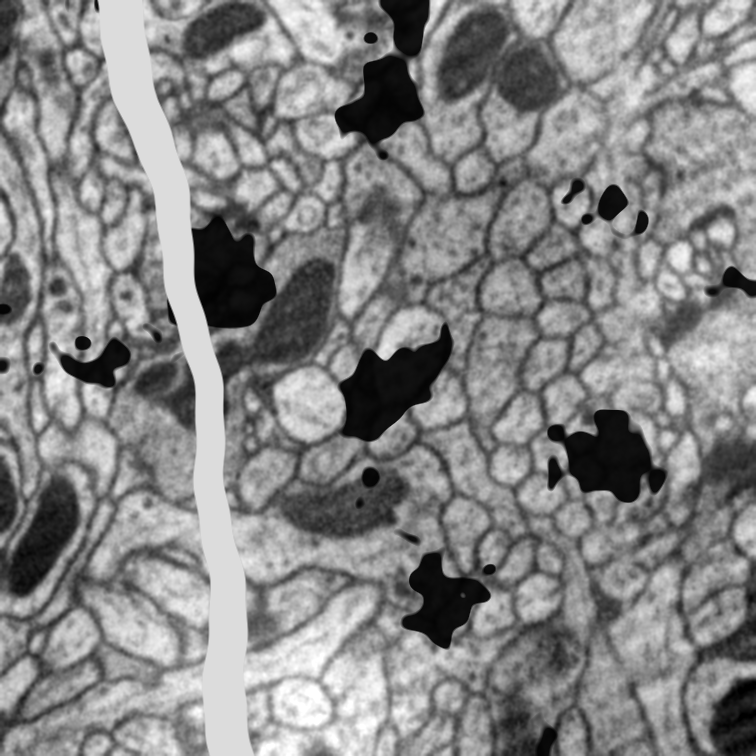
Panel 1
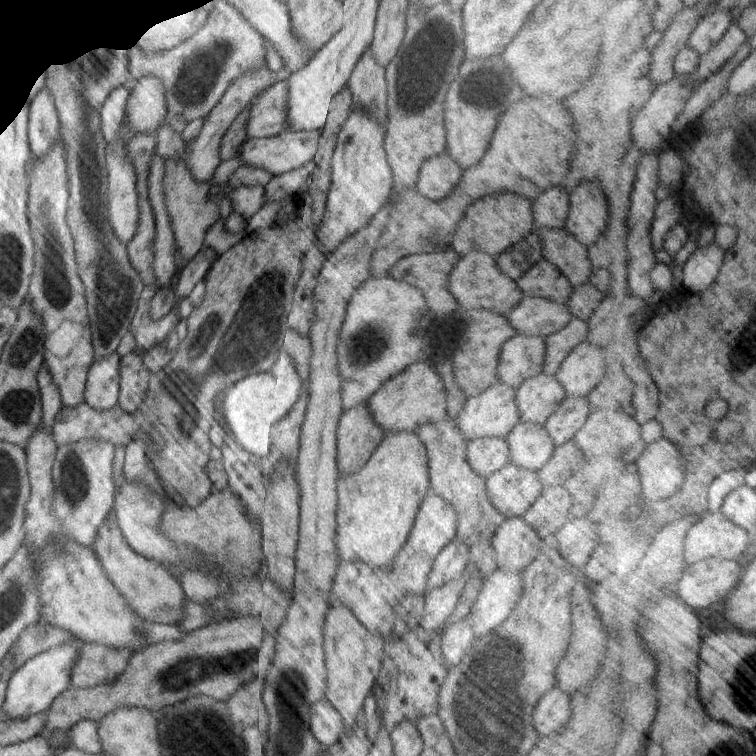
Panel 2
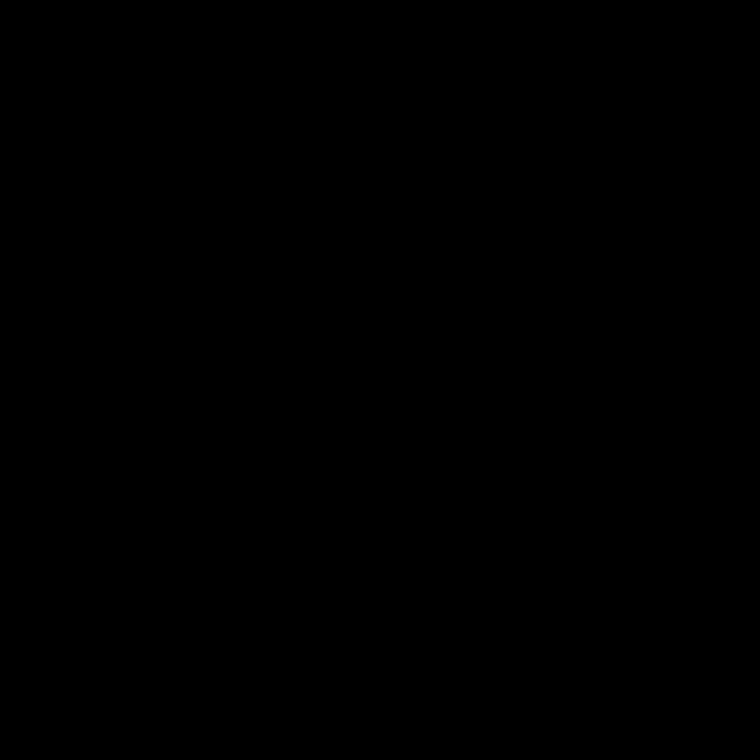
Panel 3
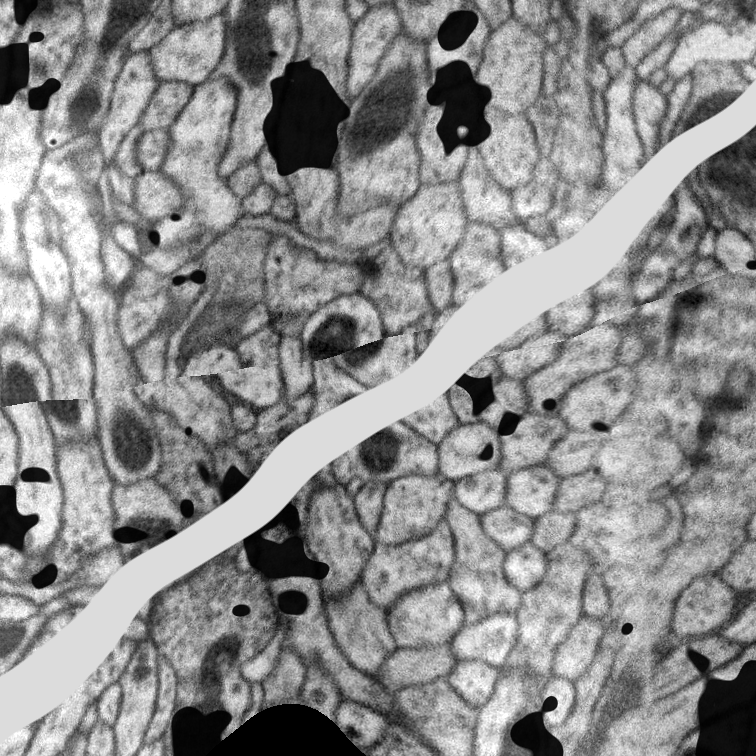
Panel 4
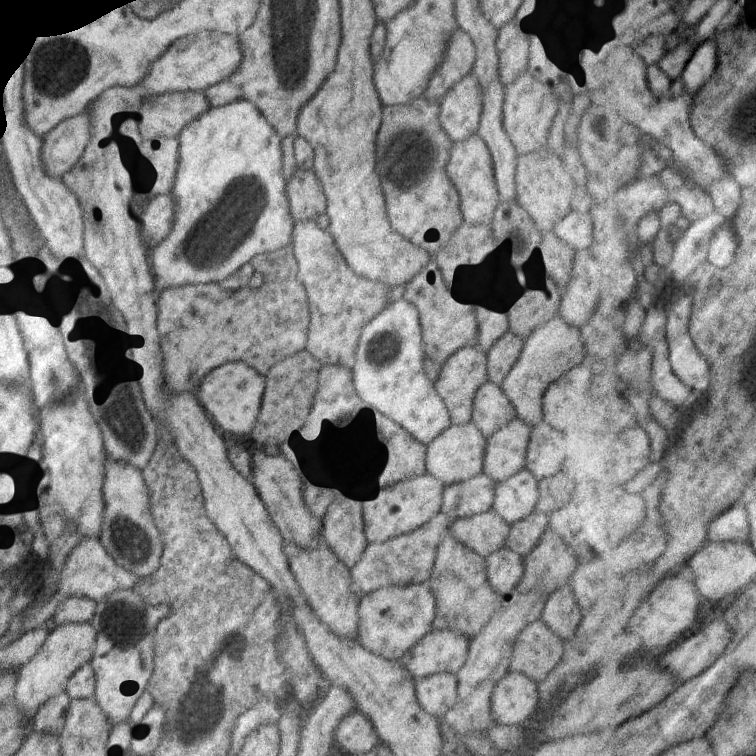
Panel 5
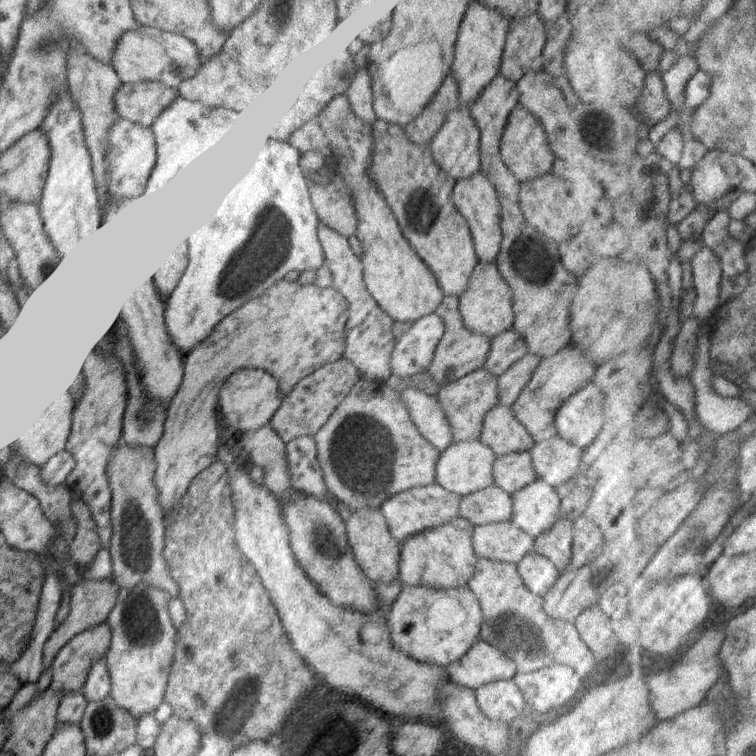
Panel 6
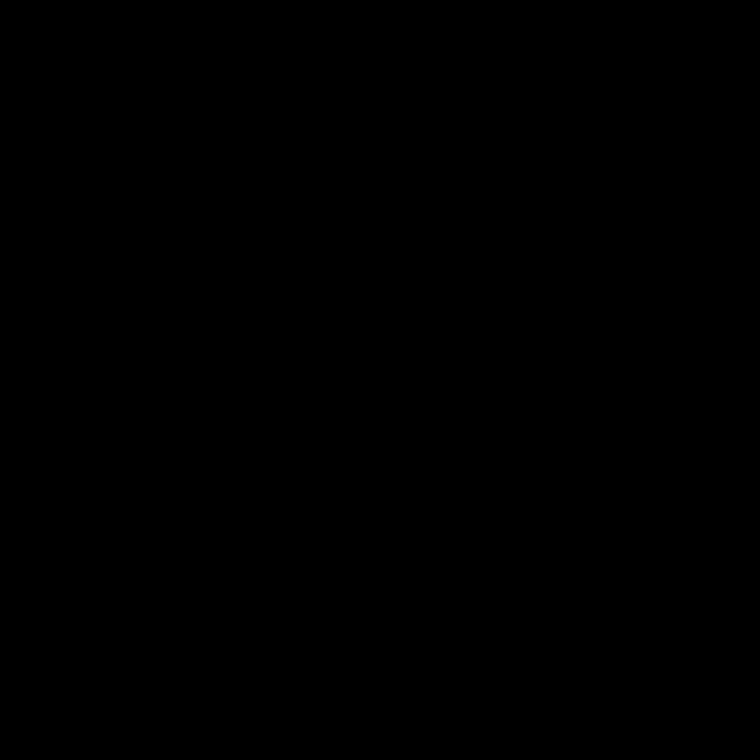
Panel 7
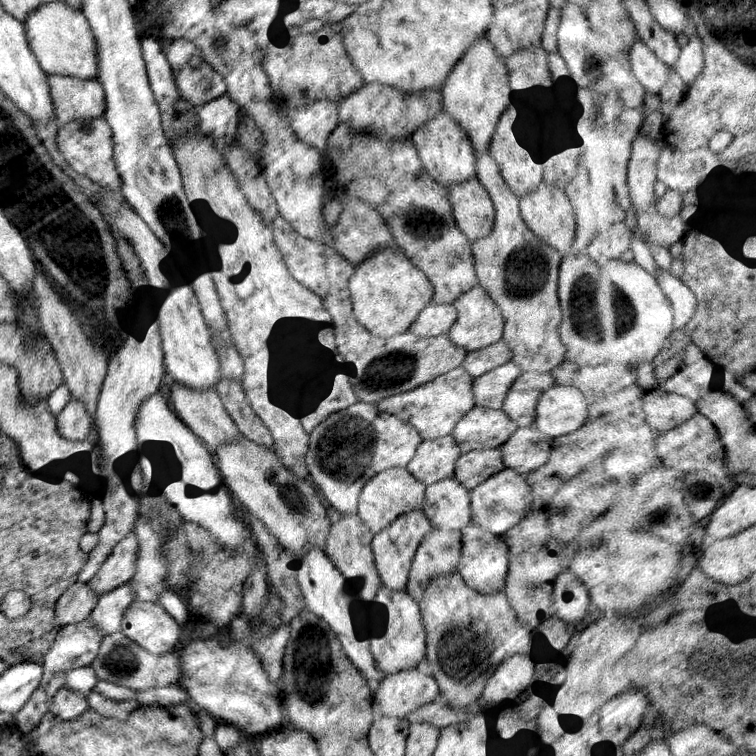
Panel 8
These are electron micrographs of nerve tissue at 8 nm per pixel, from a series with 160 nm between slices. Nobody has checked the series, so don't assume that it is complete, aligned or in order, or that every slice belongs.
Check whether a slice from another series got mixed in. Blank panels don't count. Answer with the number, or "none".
none

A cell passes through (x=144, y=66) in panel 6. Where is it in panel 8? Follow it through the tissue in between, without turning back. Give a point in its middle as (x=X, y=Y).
(x=59, y=38)

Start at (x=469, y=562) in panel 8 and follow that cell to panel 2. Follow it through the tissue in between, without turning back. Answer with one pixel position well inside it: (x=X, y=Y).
(x=515, y=544)

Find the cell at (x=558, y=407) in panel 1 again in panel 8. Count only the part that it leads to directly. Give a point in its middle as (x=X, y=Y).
(x=473, y=467)

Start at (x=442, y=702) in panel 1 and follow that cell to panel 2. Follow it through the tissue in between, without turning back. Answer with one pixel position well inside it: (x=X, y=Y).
(x=407, y=746)

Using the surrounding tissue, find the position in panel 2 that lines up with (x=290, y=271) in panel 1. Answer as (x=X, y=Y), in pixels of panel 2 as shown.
(x=258, y=273)

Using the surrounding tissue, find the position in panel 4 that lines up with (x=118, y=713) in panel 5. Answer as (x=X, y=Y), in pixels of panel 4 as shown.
(x=142, y=717)

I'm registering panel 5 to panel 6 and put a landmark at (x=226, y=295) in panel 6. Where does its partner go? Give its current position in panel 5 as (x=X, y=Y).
(x=190, y=270)

